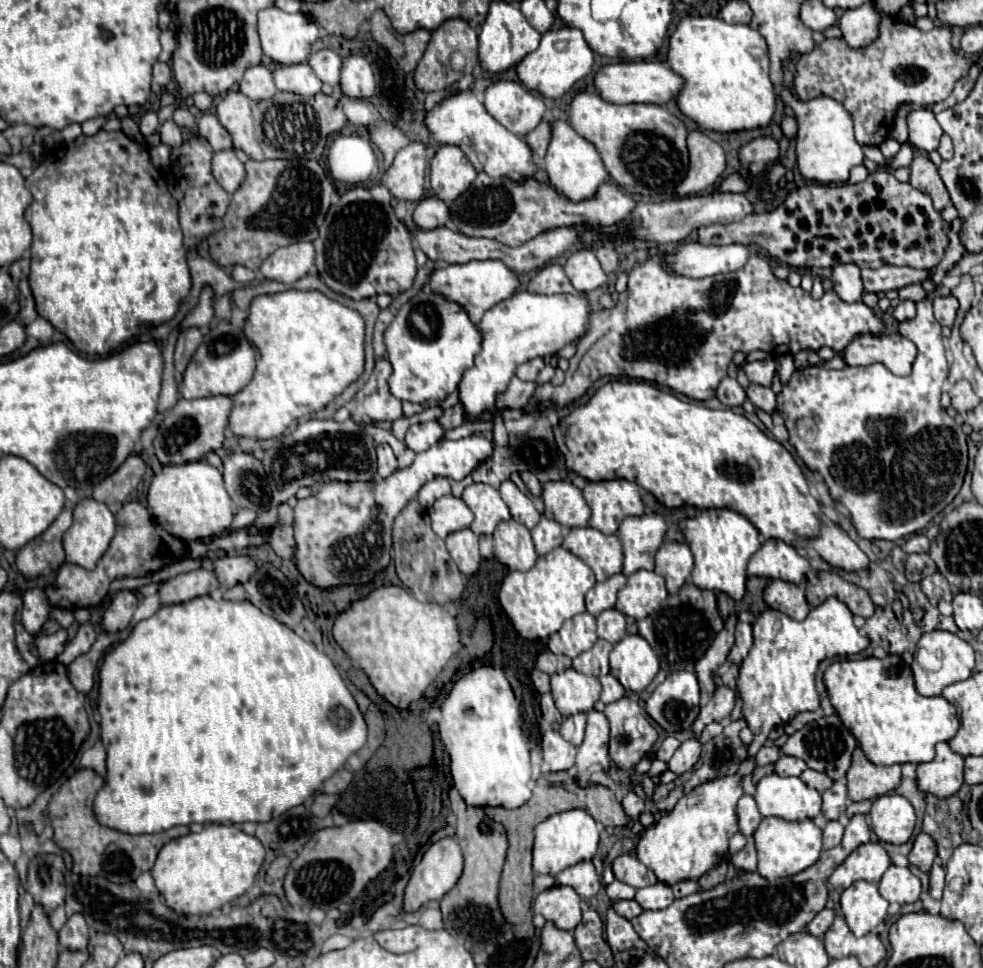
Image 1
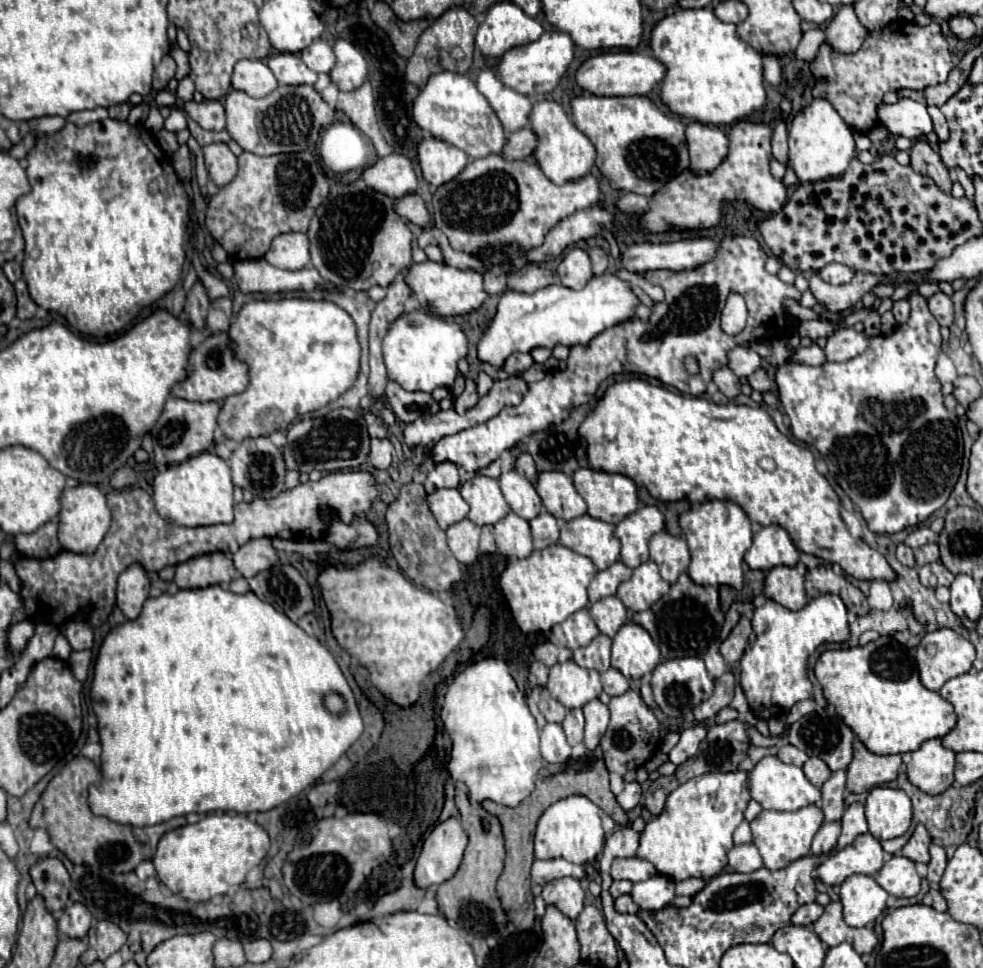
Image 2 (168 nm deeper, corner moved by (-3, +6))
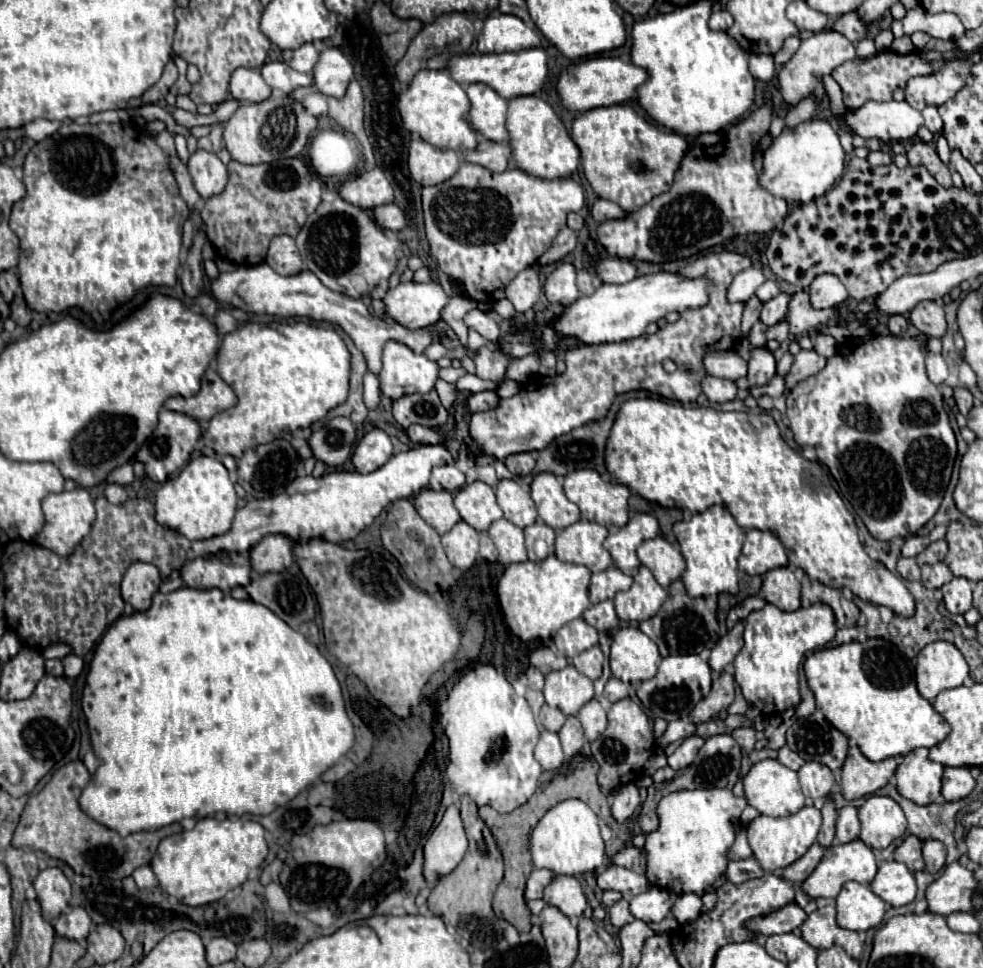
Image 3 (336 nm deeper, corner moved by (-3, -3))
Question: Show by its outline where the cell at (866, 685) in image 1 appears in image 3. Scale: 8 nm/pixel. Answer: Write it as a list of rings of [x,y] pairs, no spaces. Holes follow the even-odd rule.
[[[867,639],[865,643],[853,641],[835,649],[819,649],[805,659],[803,669],[811,691],[815,693],[815,703],[825,713],[827,721],[843,731],[843,735],[853,739],[863,755],[867,755],[867,759],[871,761],[895,755],[903,757],[919,747],[931,749],[951,733],[949,723],[933,709],[927,699],[919,695],[911,661],[891,641]]]

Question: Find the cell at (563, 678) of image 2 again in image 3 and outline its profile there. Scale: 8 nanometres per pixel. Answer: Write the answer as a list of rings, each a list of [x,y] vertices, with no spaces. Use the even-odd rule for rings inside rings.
[[[567,665],[545,677],[543,695],[549,707],[557,707],[565,715],[577,715],[579,709],[593,699],[595,691],[591,679],[579,673],[573,665]]]

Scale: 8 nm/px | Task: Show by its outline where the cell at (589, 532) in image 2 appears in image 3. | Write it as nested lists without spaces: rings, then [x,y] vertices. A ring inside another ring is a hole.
[[[577,521],[557,533],[555,555],[561,561],[585,565],[591,573],[605,571],[613,565],[609,551],[603,547],[609,531],[591,521]]]

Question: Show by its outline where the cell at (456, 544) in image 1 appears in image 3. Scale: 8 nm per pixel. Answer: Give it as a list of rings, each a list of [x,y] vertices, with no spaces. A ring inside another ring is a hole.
[[[459,521],[449,533],[441,537],[443,549],[447,553],[447,559],[459,567],[459,569],[469,569],[479,551],[479,533],[467,525],[465,521]]]

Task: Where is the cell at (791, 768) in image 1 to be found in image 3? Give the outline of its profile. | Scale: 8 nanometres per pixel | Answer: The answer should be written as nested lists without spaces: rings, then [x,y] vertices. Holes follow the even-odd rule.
[[[787,745],[779,749],[779,757],[777,757],[777,761],[779,761],[779,763],[783,763],[785,767],[793,769],[793,771],[799,771],[799,767],[805,763],[805,761],[803,761],[795,751],[791,751]]]

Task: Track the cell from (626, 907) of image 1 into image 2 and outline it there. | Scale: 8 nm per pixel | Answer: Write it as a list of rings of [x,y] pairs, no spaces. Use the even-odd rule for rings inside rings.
[[[623,894],[615,900],[615,910],[621,912],[621,914],[637,914],[639,912],[639,906],[635,906],[633,898],[629,894]]]

